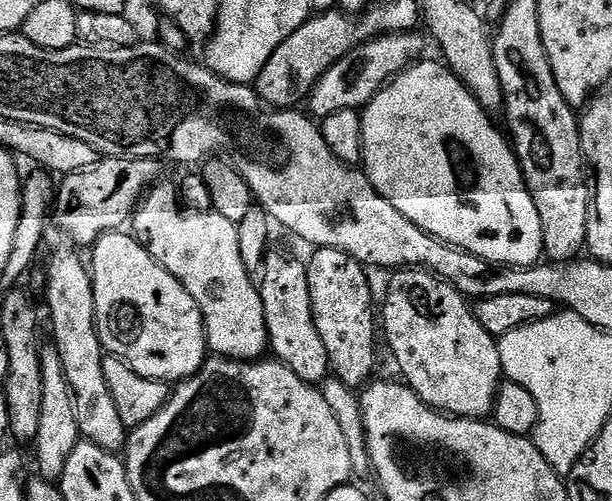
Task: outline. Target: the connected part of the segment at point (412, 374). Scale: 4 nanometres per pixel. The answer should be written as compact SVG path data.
M419 268L404 269L393 274L394 277L390 281L390 286L386 289L386 298L380 301L380 329L386 332L386 341L390 344L390 349L394 352L394 357L398 360L398 369L403 373L405 384L413 389L414 394L429 405L431 409L437 409L440 413L453 415L456 417L468 417L471 419L486 419L494 412L494 400L498 398L498 390L504 381L502 372L502 364L500 363L500 351L498 350L498 341L488 331L484 331L484 327L480 327L480 323L474 315L471 302L463 297L461 293L456 292L448 284L447 281L434 274L425 272Z

